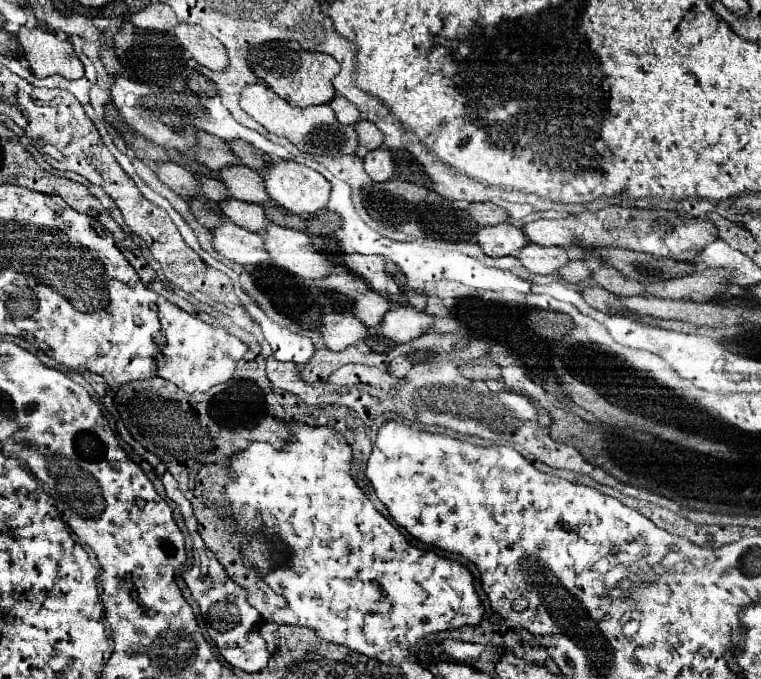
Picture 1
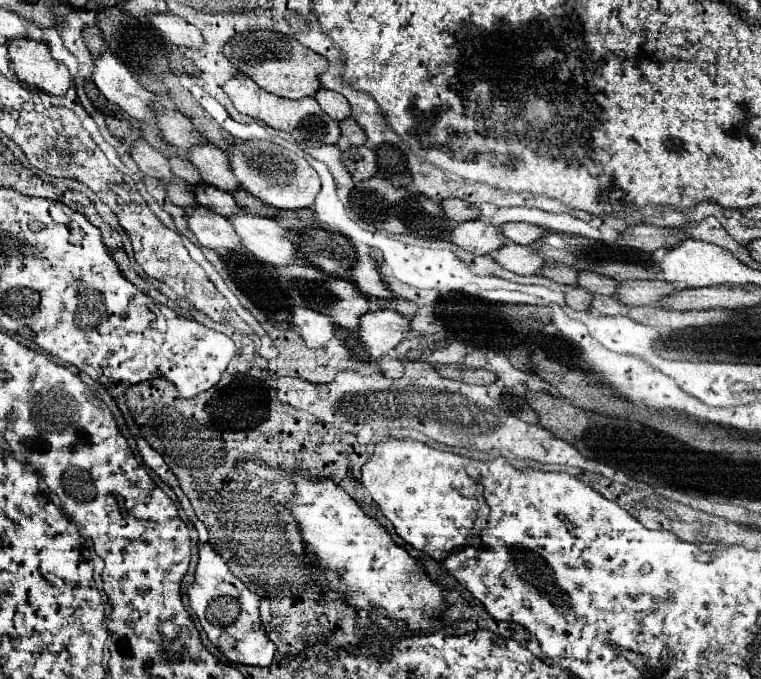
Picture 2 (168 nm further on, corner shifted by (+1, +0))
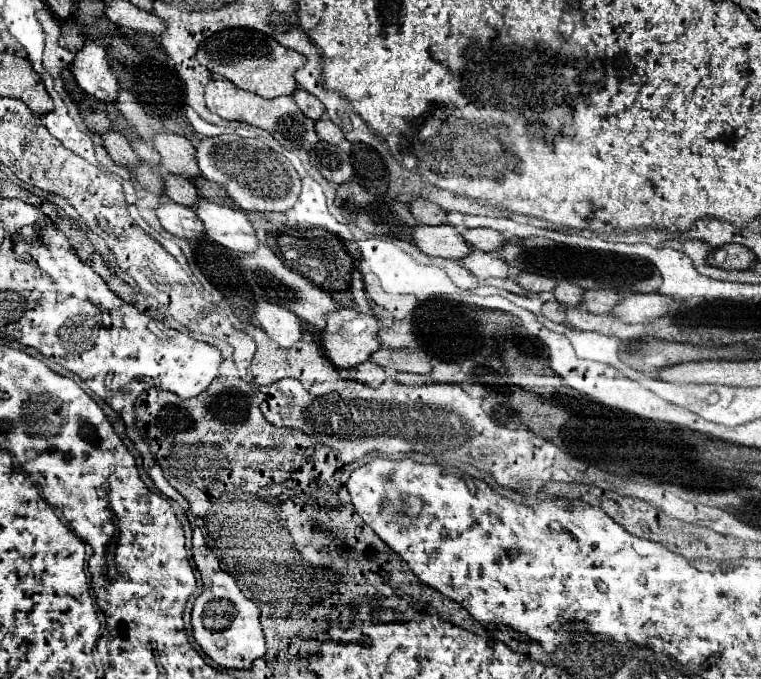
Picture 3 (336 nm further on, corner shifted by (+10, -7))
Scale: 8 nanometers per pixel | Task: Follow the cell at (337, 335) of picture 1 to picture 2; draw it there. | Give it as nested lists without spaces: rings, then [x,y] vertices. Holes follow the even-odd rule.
[[[294,307],[292,309],[292,323],[294,323],[298,335],[312,349],[326,347],[326,343],[336,335],[334,321],[330,317],[326,317],[324,313],[316,313],[312,309]]]

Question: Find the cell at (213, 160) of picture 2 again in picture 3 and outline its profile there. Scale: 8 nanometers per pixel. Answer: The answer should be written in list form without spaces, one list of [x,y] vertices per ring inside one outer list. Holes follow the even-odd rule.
[[[161,132],[153,136],[153,146],[161,156],[159,166],[167,172],[175,172],[185,178],[195,178],[201,174],[199,168],[195,168],[195,148],[185,136]]]

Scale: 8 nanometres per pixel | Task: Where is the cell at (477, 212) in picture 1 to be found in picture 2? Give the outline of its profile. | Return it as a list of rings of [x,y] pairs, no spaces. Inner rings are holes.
[[[446,199],[446,201],[442,201],[442,209],[448,217],[452,217],[458,223],[476,221],[480,215],[480,209],[464,199]]]

